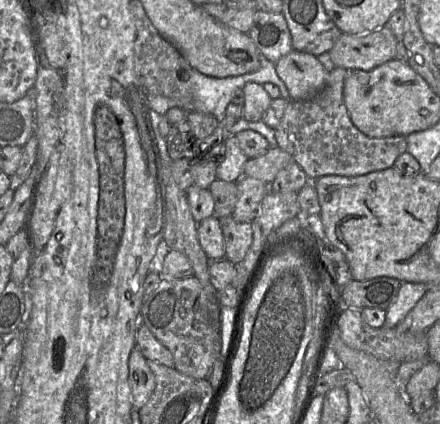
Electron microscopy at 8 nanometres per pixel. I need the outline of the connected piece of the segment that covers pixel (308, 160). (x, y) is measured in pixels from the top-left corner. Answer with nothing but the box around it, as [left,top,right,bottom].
[275,67,407,180]

